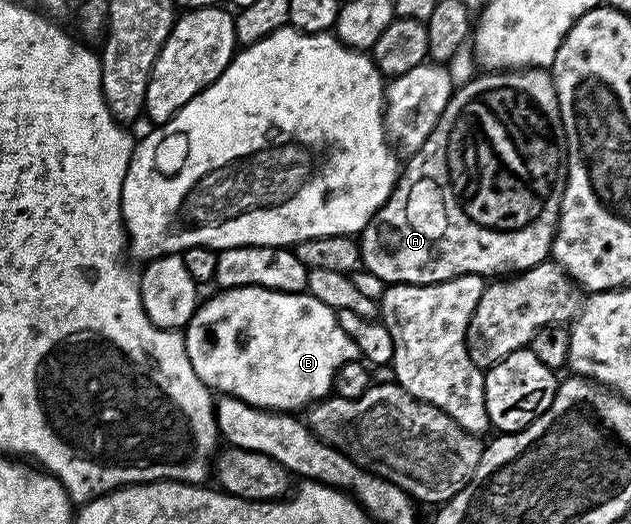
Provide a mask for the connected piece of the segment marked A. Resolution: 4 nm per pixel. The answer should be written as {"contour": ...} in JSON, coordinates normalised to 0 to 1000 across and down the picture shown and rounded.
{"contour":[[[835,130],[830,134],[784,134],[781,137],[764,137],[750,147],[745,156],[735,160],[734,166],[721,170],[719,181],[710,191],[710,198],[704,206],[704,214],[697,221],[697,229],[691,237],[691,244],[685,244],[685,252],[678,260],[678,267],[672,267],[672,275],[666,275],[666,282],[655,288],[648,296],[650,302],[642,303],[640,315],[635,319],[631,334],[631,353],[620,366],[616,382],[599,399],[590,412],[590,420],[577,433],[571,448],[571,468],[574,471],[572,506],[583,519],[590,519],[590,527],[602,527],[602,534],[609,542],[691,542],[704,534],[716,534],[723,527],[735,527],[737,523],[762,523],[765,527],[813,527],[829,515],[854,508],[856,502],[867,498],[873,490],[872,475],[878,464],[878,447],[884,441],[884,414],[891,403],[891,376],[894,374],[894,359],[897,357],[897,338],[900,336],[900,282],[897,281],[897,254],[894,252],[894,237],[887,221],[887,206],[884,204],[884,185],[881,183],[881,168],[873,135],[865,130]]]}

